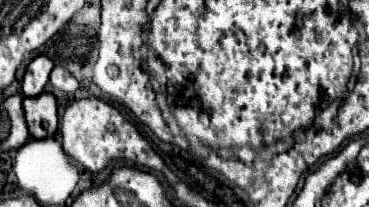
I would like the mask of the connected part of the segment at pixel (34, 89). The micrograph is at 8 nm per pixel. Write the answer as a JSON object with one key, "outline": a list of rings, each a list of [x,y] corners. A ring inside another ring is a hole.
{"outline":[[[39,55],[35,57],[29,67],[27,67],[27,73],[25,73],[25,79],[23,79],[23,95],[25,97],[35,97],[35,95],[41,95],[45,91],[45,85],[49,81],[49,73],[53,69],[53,61],[47,59],[45,55]]]}

